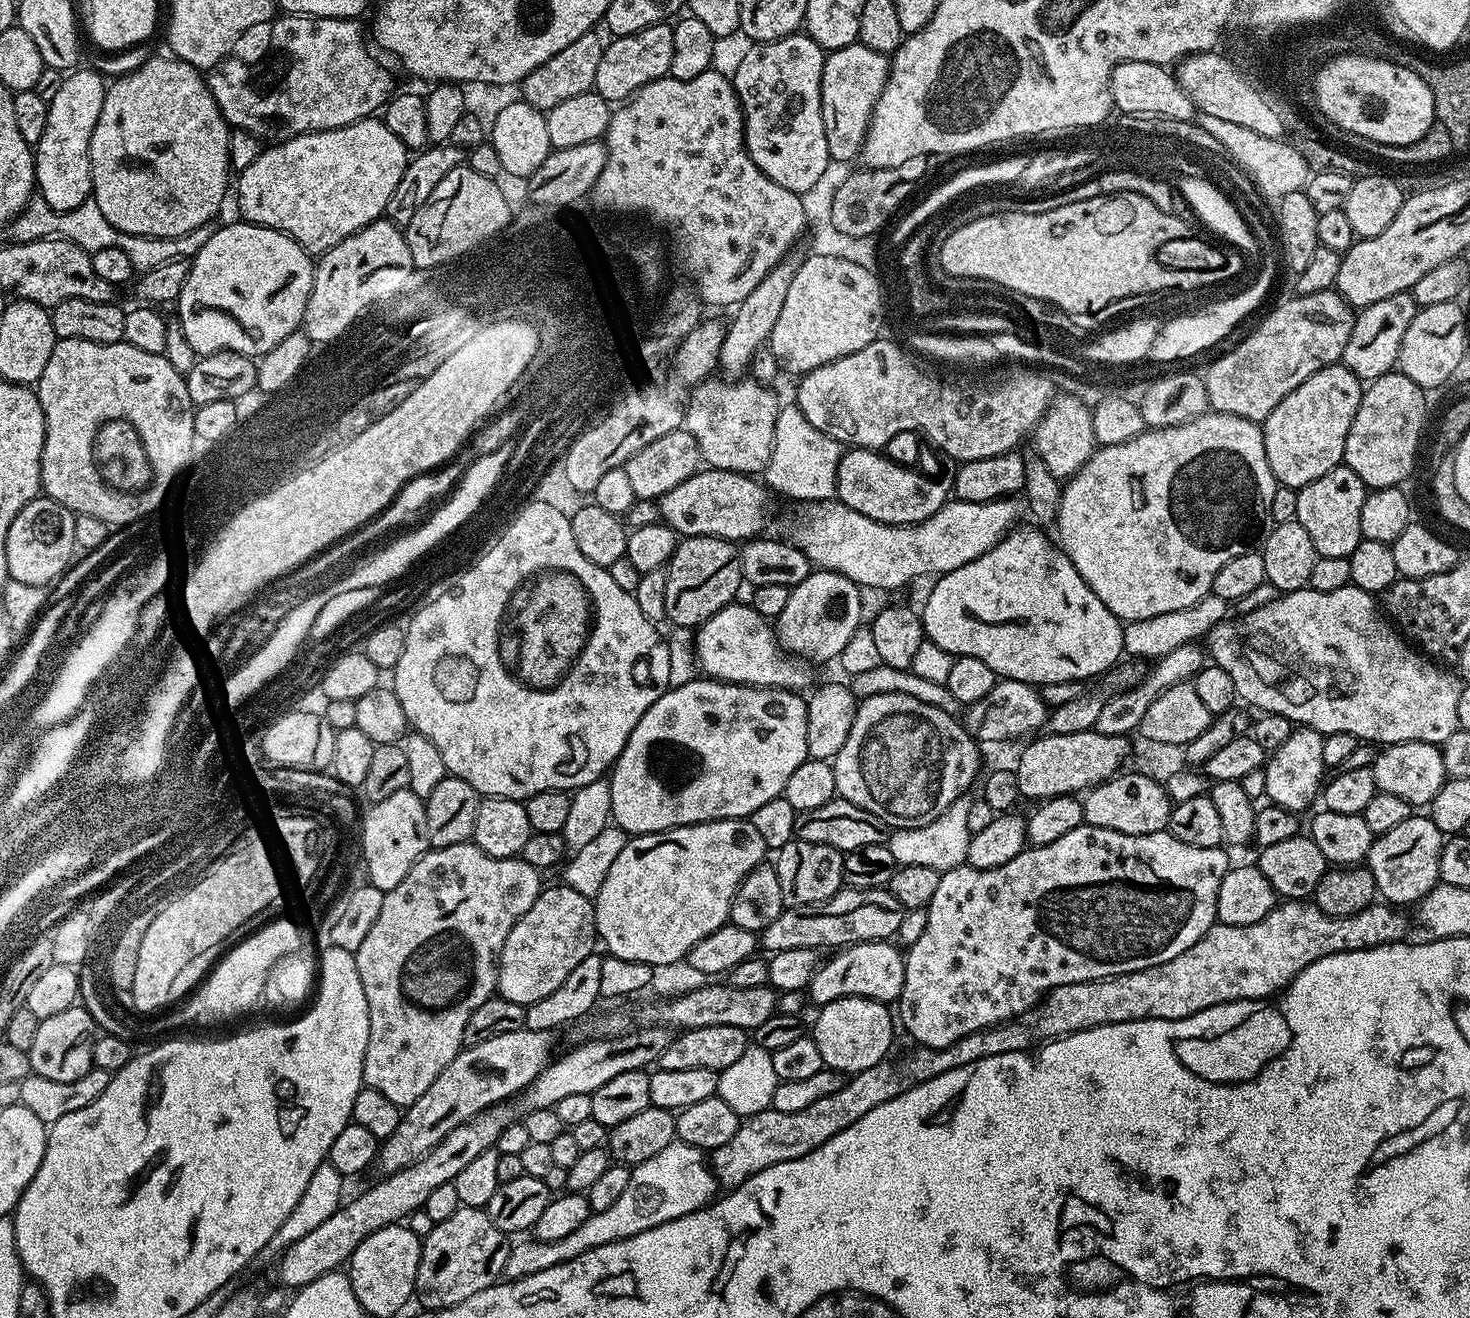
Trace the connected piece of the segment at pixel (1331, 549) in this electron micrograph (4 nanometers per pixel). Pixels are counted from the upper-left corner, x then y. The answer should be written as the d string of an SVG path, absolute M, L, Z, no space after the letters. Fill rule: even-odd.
M1341 466L1322 474L1322 478L1314 478L1296 493L1298 510L1296 520L1310 534L1310 542L1314 542L1317 556L1326 558L1342 558L1351 556L1362 539L1362 502L1368 497L1369 489L1365 488L1362 478L1354 474L1346 466Z

